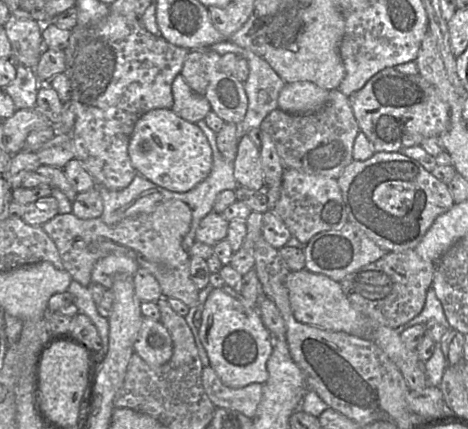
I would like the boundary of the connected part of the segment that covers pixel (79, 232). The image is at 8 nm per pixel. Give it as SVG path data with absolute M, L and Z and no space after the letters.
M169 199L159 203L151 213L128 217L114 225L106 224L101 218L80 219L72 213L66 213L57 214L41 227L55 243L64 269L81 285L87 286L91 283L91 273L98 260L111 254L126 254L156 278L163 296L178 299L191 308L197 304L199 289L190 278L191 257L182 245L184 237L190 230L191 222L190 206L181 200Z

